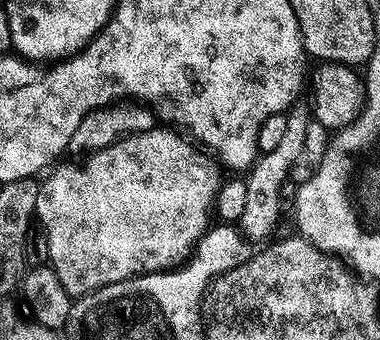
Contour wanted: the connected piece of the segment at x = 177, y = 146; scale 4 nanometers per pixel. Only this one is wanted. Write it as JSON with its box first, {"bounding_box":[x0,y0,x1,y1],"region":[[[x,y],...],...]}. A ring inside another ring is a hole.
{"bounding_box":[34,129,221,297],"region":[[[152,129],[142,131],[136,135],[124,135],[122,139],[117,140],[115,143],[110,143],[105,149],[90,152],[84,158],[87,160],[84,161],[83,167],[56,166],[46,176],[48,179],[39,183],[34,218],[45,229],[45,233],[49,237],[49,266],[55,271],[60,285],[65,288],[71,297],[77,297],[77,295],[79,295],[78,297],[86,297],[92,295],[94,291],[101,290],[103,287],[120,283],[123,279],[133,279],[137,275],[153,275],[161,271],[178,269],[184,266],[185,260],[194,252],[199,240],[207,234],[209,224],[212,222],[210,219],[213,219],[212,208],[215,206],[215,198],[221,186],[221,178],[219,179],[220,164],[206,150],[196,146],[190,138],[187,138],[188,140],[182,139],[179,136],[182,134],[178,130],[159,130]]]}

